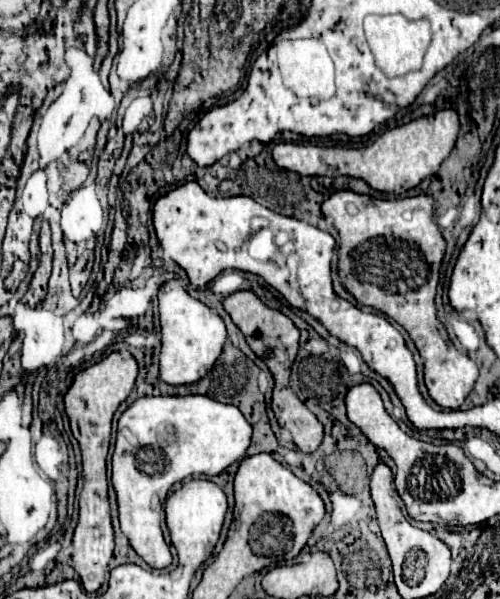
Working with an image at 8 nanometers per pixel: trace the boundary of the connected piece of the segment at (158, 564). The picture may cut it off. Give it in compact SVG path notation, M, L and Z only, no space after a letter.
M203 395L187 397L141 397L119 419L117 445L113 453L113 487L117 491L119 521L121 531L127 535L131 547L149 563L153 569L165 569L171 565L173 557L163 539L161 531L161 511L163 501L173 487L173 483L183 481L191 475L219 475L231 463L245 457L251 443L253 427L247 423L243 413L235 405L225 405Z

